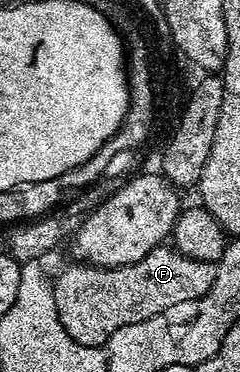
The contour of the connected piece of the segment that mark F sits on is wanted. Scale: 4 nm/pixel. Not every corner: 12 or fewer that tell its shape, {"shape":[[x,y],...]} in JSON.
{"shape":[[166,244],[52,282],[76,344],[203,298],[218,271]]}

